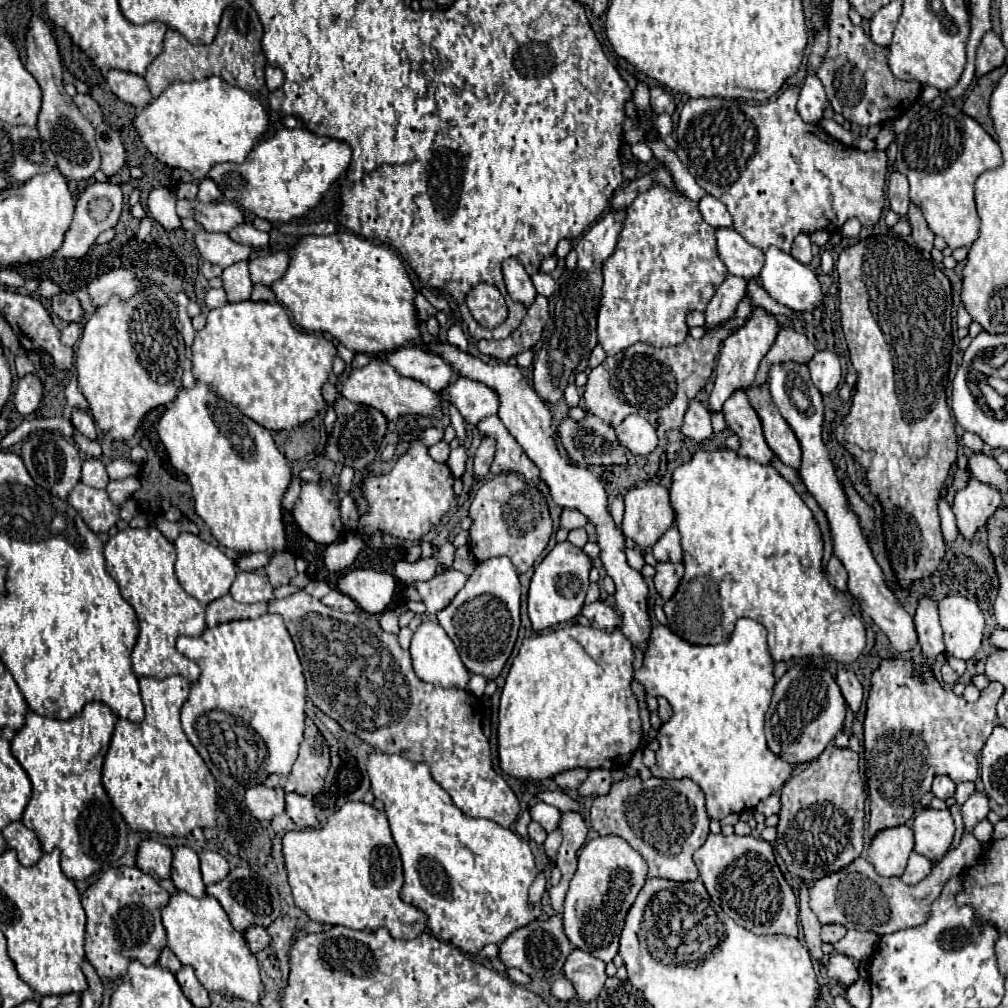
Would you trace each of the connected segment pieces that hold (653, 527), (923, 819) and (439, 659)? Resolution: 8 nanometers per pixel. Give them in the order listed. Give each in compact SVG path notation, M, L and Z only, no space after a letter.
M662 485L630 489L624 497L624 505L622 533L640 547L652 547L674 525L670 495Z
M922 809L910 823L916 845L914 851L928 859L942 859L954 837L954 821L950 809Z
M424 621L412 637L412 645L410 645L410 653L412 653L412 665L414 665L414 673L426 681L432 683L436 687L444 687L444 689L466 689L468 679L470 679L470 671L462 665L462 659L458 657L458 649L456 645L450 641L450 637L446 635L446 631L438 625L438 623L430 623Z

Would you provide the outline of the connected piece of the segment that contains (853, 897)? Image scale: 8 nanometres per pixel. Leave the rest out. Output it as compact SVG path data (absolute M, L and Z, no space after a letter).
M974 791L968 797L968 801L962 805L962 817L964 817L962 843L952 853L948 853L938 863L938 867L918 885L906 885L898 877L882 877L876 873L870 861L858 857L846 869L840 869L838 873L828 873L826 877L822 877L822 881L814 881L814 889L810 889L810 909L816 913L820 923L840 923L846 929L872 931L878 935L922 925L926 921L932 901L940 895L940 883L960 873L962 867L966 867L974 857L978 857L982 845L972 835L972 829L982 819L986 819L988 811L990 811L988 797L982 791Z

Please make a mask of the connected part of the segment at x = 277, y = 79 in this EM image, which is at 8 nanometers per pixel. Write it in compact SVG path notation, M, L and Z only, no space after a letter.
M268 65L268 67L266 67L266 85L268 85L268 89L270 89L270 91L276 91L276 89L282 85L282 81L284 81L282 69Z

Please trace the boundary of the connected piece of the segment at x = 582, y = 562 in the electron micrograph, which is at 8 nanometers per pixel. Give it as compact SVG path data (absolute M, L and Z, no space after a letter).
M568 541L556 543L556 547L542 559L542 563L534 571L528 593L528 613L532 627L536 631L566 623L580 613L590 583L588 581L590 569L592 569L592 559L584 553L584 549L578 549Z

